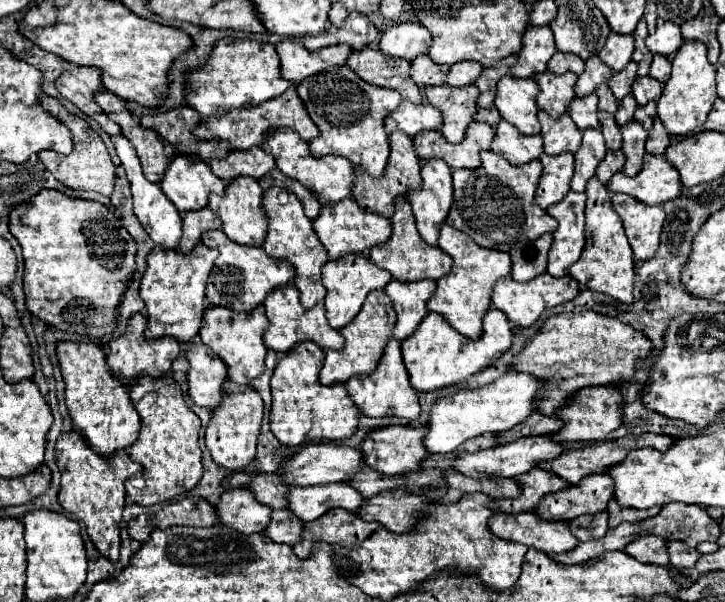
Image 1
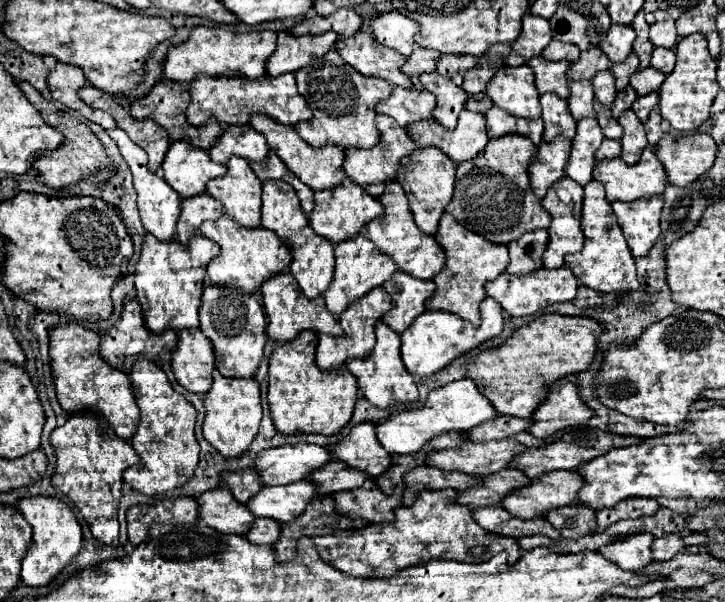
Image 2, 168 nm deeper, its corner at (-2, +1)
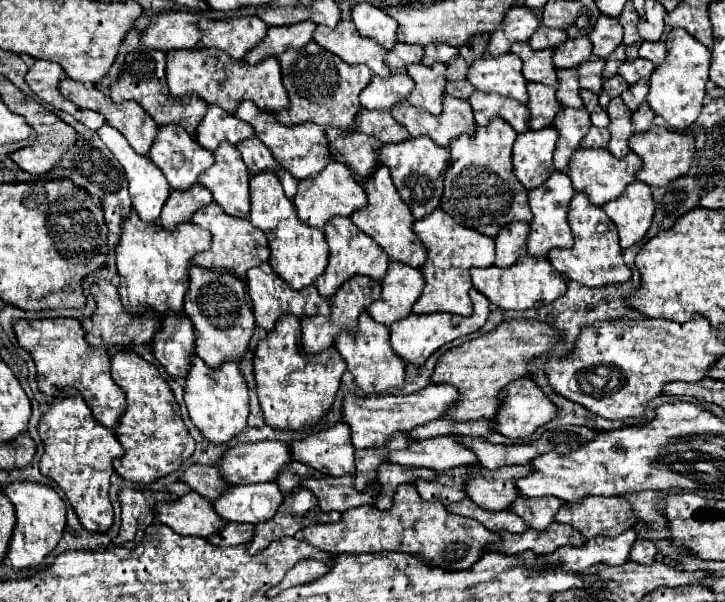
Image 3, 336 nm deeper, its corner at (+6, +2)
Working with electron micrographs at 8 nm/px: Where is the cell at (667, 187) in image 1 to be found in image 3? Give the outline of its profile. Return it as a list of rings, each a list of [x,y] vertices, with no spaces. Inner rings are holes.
[[[580,147],[574,151],[572,161],[568,163],[566,175],[570,177],[576,193],[584,193],[594,205],[604,205],[604,203],[620,197],[622,191],[626,189],[626,185],[636,181],[636,171],[640,171],[640,159],[632,151],[626,157],[616,159],[606,149],[600,149],[600,147],[582,149]]]

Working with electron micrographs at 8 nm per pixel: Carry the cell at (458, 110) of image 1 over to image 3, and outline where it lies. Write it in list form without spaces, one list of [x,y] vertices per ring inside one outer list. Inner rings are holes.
[[[412,63],[406,67],[406,71],[414,79],[414,89],[408,93],[406,101],[410,105],[428,109],[432,115],[440,115],[444,87],[446,87],[444,75],[422,63]]]

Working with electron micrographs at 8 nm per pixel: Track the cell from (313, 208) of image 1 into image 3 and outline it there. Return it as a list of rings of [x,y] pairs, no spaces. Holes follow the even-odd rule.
[[[252,137],[252,139],[238,143],[236,147],[242,153],[250,175],[256,175],[256,173],[262,173],[262,171],[280,171],[280,165],[276,163],[272,153],[268,151],[268,147],[260,139]]]

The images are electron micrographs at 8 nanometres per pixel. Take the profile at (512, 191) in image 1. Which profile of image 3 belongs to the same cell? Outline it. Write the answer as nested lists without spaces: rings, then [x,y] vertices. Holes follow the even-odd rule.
[[[492,117],[488,125],[474,129],[472,135],[462,133],[452,139],[448,149],[452,153],[450,167],[444,179],[444,195],[440,207],[456,219],[456,223],[476,229],[482,235],[496,237],[498,231],[512,221],[530,221],[532,211],[528,207],[528,191],[516,179],[512,171],[512,145],[516,131],[504,123],[504,119]]]

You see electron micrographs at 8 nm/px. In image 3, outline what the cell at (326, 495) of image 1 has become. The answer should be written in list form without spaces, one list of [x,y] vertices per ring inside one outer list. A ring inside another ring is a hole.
[[[254,483],[228,487],[216,501],[214,509],[224,521],[260,523],[272,519],[284,495],[276,483]]]

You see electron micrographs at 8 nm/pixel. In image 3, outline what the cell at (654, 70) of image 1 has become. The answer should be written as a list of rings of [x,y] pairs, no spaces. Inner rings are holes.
[[[644,41],[642,43],[642,47],[638,49],[638,55],[642,57],[642,59],[648,59],[648,61],[652,61],[652,63],[662,63],[664,61],[664,55],[666,55],[666,47],[664,47],[664,43],[662,41],[654,41],[654,43],[650,43],[650,41]]]

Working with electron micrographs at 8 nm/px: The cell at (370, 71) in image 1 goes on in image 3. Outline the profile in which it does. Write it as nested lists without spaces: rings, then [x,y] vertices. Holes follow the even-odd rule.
[[[342,19],[336,29],[318,25],[312,39],[350,65],[364,63],[374,75],[390,75],[390,69],[384,63],[386,49],[380,47],[374,39],[362,37],[352,21]]]

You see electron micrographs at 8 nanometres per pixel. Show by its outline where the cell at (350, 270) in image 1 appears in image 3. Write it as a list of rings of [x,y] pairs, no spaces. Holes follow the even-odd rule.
[[[332,217],[328,221],[328,225],[324,227],[326,233],[326,241],[330,245],[330,261],[328,267],[324,269],[324,273],[316,279],[316,287],[324,297],[332,297],[336,293],[336,289],[350,277],[354,275],[368,275],[376,281],[382,279],[384,271],[388,269],[388,255],[380,249],[380,245],[368,237],[364,231],[360,231],[350,217]]]

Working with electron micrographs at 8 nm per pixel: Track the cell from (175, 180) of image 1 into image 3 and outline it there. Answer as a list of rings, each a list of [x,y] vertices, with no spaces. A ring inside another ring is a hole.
[[[170,123],[170,125],[164,125],[164,127],[158,127],[158,135],[152,143],[152,149],[148,153],[148,157],[152,159],[152,163],[156,167],[160,167],[160,171],[166,175],[168,183],[172,189],[188,189],[196,183],[198,175],[202,171],[206,171],[208,167],[212,167],[212,153],[202,149],[196,139],[192,135],[188,135],[180,125],[176,123]]]

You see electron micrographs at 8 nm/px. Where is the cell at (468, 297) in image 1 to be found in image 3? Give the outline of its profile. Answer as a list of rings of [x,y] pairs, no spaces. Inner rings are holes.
[[[436,209],[420,221],[414,221],[412,229],[428,251],[428,259],[420,269],[426,287],[420,299],[412,305],[412,313],[456,313],[468,317],[472,313],[472,301],[468,295],[472,287],[470,269],[490,267],[494,263],[494,239],[456,223],[442,209]]]

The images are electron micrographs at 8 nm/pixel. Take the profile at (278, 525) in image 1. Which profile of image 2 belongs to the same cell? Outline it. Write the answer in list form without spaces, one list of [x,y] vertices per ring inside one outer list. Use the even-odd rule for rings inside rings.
[[[256,518],[256,524],[252,524],[246,538],[254,544],[276,544],[280,538],[280,522],[270,518]]]

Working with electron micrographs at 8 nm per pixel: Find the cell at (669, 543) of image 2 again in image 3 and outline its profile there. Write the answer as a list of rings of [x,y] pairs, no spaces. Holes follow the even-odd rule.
[[[638,539],[638,541],[632,545],[628,559],[630,559],[630,561],[636,561],[636,563],[646,563],[646,565],[650,565],[650,563],[654,563],[654,555],[656,555],[654,543],[650,543],[650,541],[646,541],[646,539]]]

